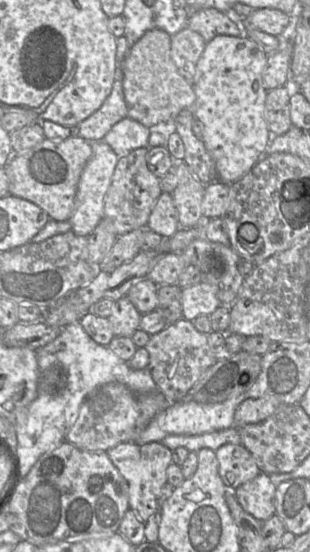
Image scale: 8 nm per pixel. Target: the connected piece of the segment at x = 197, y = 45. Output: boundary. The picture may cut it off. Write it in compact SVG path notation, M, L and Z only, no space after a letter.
M188 26L171 36L171 58L179 73L192 86L196 74L196 65L206 44L203 37Z

